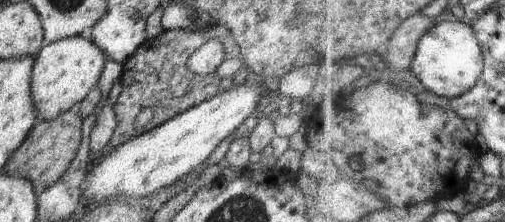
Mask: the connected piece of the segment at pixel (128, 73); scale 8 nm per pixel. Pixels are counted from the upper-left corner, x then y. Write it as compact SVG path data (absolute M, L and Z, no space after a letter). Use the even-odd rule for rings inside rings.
M220 24L196 31L190 31L187 28L165 30L154 39L147 39L146 43L137 47L133 55L123 64L123 73L120 76L123 91L117 97L117 103L112 106L117 119L117 128L111 137L110 144L116 149L139 135L155 130L187 109L244 83L249 74L249 68L240 56L240 51L232 39L231 31ZM212 38L224 43L228 50L227 61L210 75L203 76L192 73L187 66L189 57ZM148 106L154 108L153 119L144 127L136 127L134 122L137 115L141 109Z

